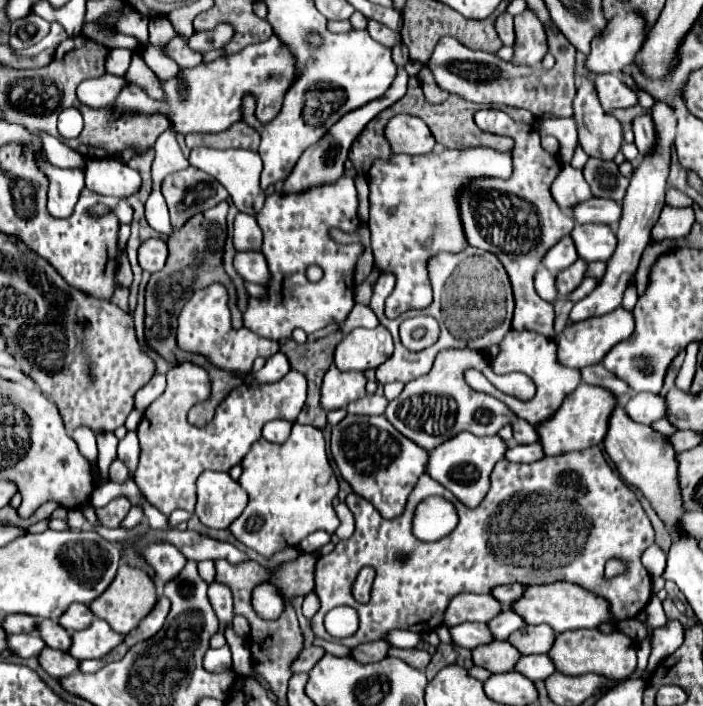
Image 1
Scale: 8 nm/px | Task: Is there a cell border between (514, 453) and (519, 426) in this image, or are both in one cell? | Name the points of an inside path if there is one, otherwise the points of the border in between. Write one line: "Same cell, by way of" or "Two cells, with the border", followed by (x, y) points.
Two cells, with the border (512, 444), (518, 443), (519, 445), (528, 445), (539, 442)

